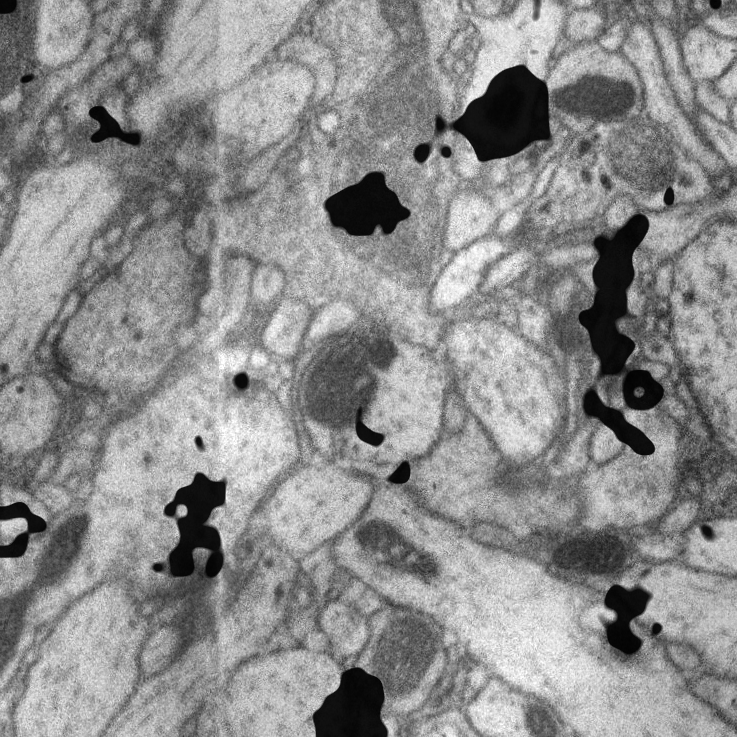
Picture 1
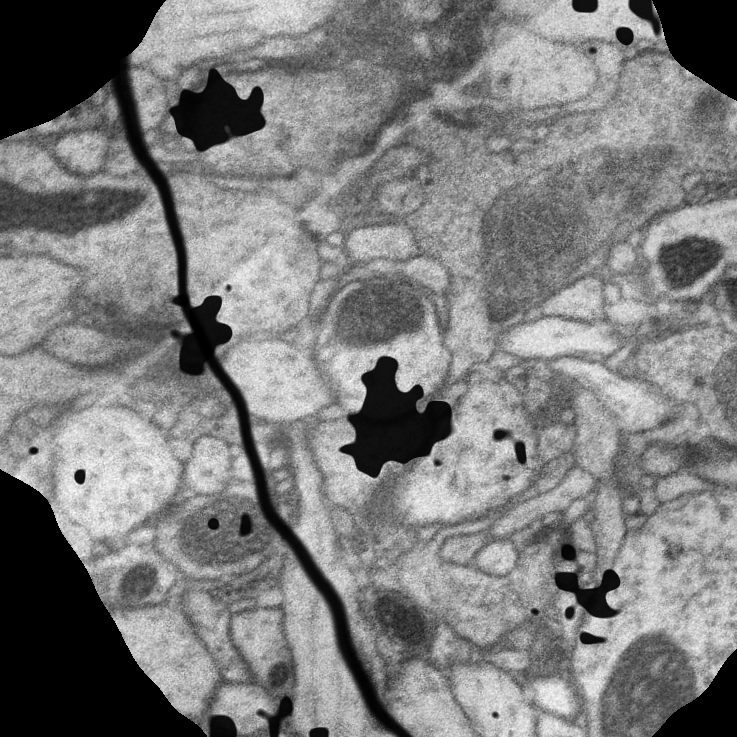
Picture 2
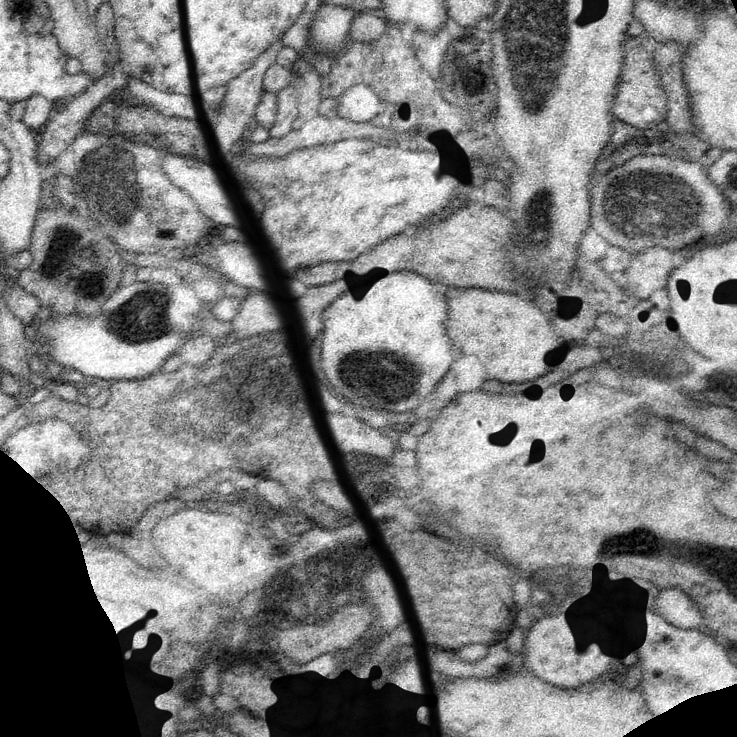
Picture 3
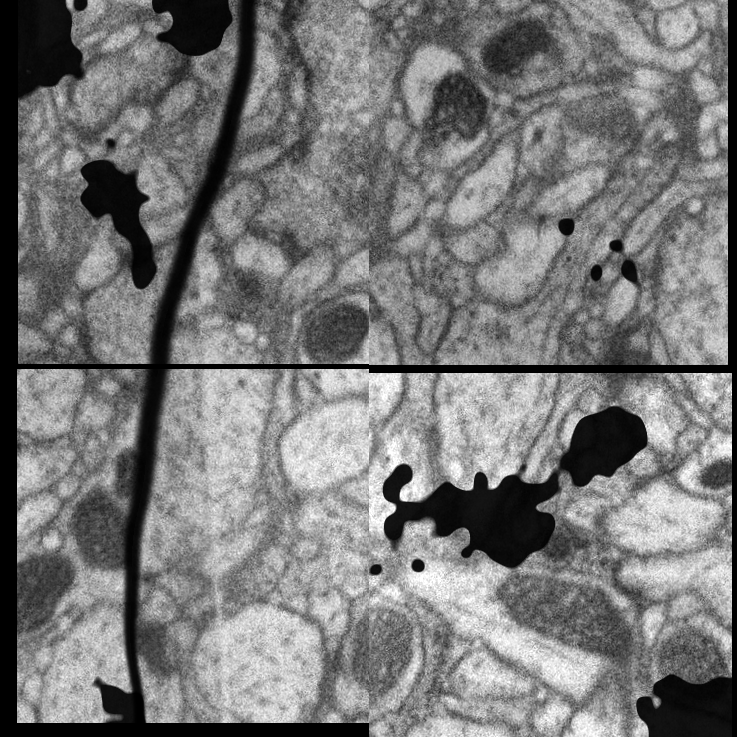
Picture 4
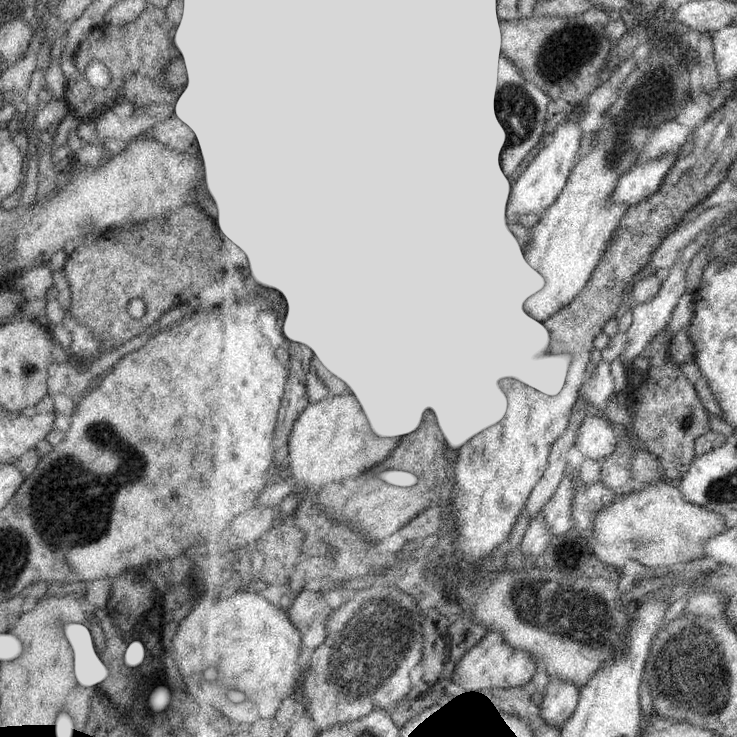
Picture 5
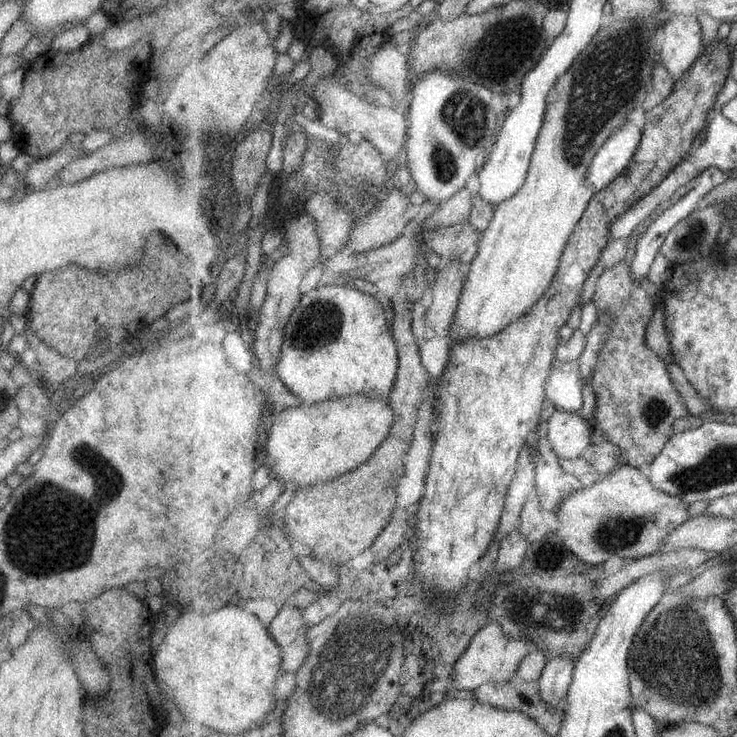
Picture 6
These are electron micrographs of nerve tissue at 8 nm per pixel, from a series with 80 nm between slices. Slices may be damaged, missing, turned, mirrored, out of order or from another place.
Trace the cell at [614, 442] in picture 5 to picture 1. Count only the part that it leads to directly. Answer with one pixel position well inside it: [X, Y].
[609, 441]

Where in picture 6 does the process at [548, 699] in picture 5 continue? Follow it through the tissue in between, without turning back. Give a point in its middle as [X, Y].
[555, 685]

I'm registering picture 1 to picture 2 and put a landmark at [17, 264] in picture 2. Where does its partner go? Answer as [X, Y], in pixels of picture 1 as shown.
[63, 635]

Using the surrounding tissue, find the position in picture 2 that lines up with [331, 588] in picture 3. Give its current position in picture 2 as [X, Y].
[412, 64]

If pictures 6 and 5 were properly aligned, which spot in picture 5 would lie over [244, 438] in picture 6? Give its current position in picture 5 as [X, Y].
[269, 423]

